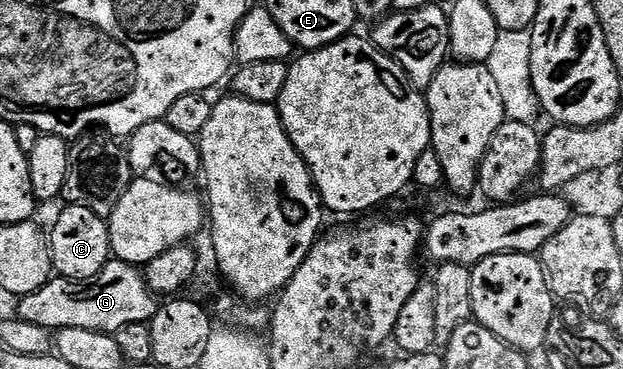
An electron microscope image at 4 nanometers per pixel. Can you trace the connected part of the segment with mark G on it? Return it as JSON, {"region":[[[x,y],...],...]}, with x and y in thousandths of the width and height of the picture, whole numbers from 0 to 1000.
{"region":[[[173,705],[169,726],[162,726],[162,737],[152,753],[135,764],[125,764],[116,753],[83,751],[82,762],[59,780],[59,791],[35,799],[29,818],[27,856],[34,867],[47,867],[47,878],[66,878],[66,889],[83,900],[104,889],[143,889],[143,900],[162,900],[180,911],[194,889],[201,889],[201,878],[241,875],[252,837],[252,799],[236,778],[228,729],[212,721],[209,710],[189,705]]]}

